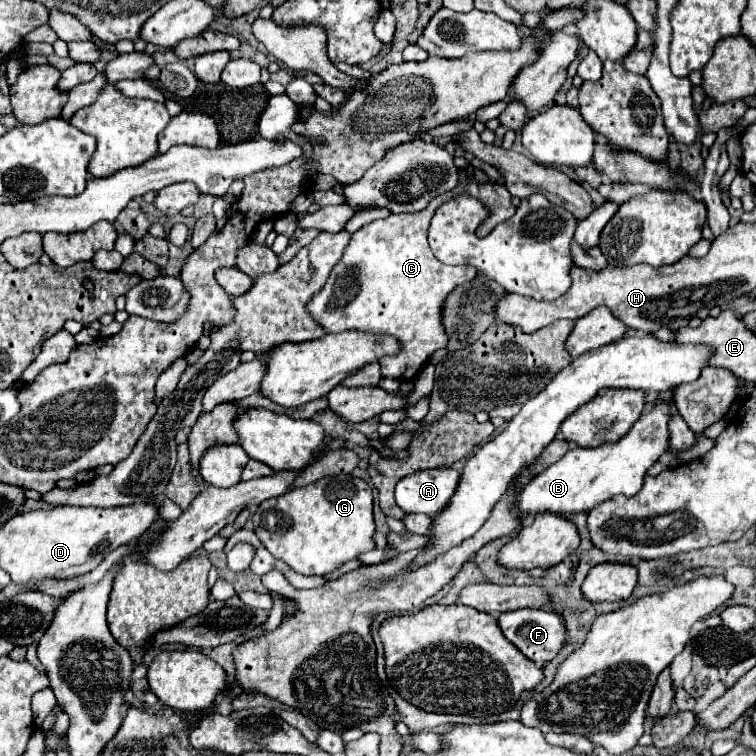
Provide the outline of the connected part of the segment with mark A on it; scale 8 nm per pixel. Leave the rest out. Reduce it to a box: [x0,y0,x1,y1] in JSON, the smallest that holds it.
[395,467,459,517]

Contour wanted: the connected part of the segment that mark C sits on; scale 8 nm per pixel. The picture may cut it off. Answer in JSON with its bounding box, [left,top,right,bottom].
[307,171,515,381]

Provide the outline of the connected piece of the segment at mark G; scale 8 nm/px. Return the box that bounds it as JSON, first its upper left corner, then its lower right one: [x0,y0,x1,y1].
[253,475,375,575]

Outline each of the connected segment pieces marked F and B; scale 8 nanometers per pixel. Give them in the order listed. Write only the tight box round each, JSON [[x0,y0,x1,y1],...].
[[497,609,567,667],[517,403,673,515]]

